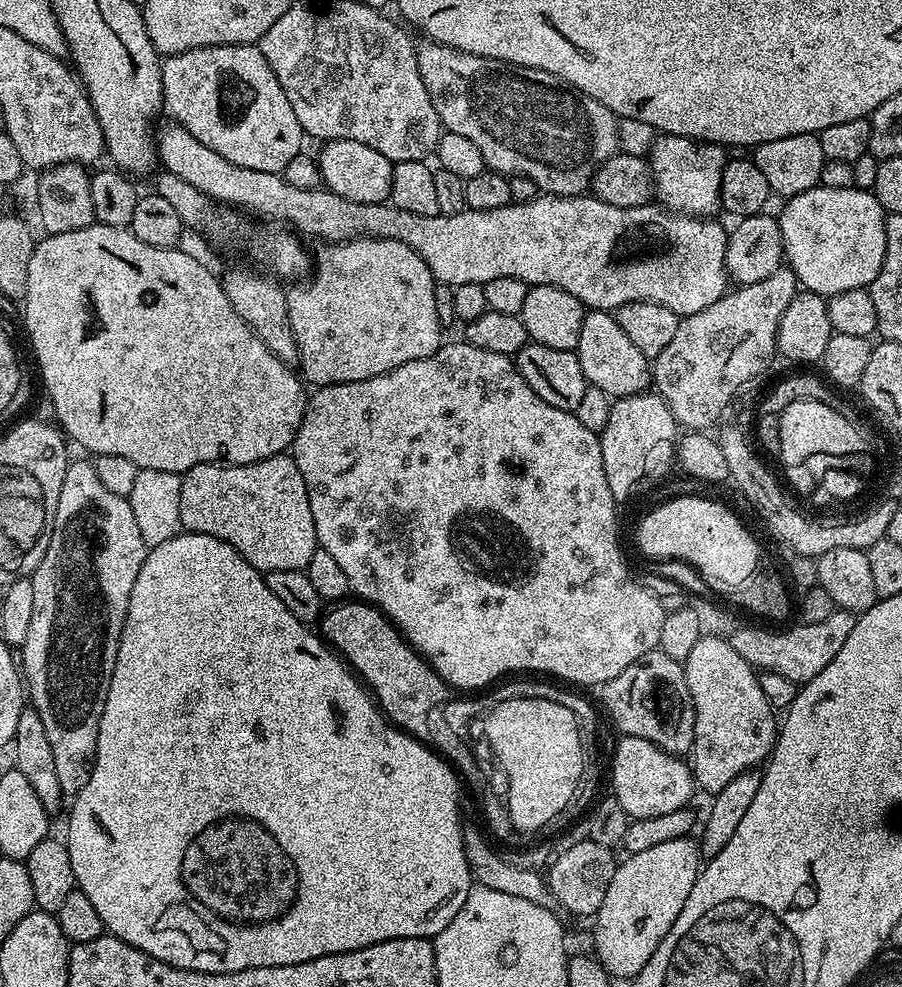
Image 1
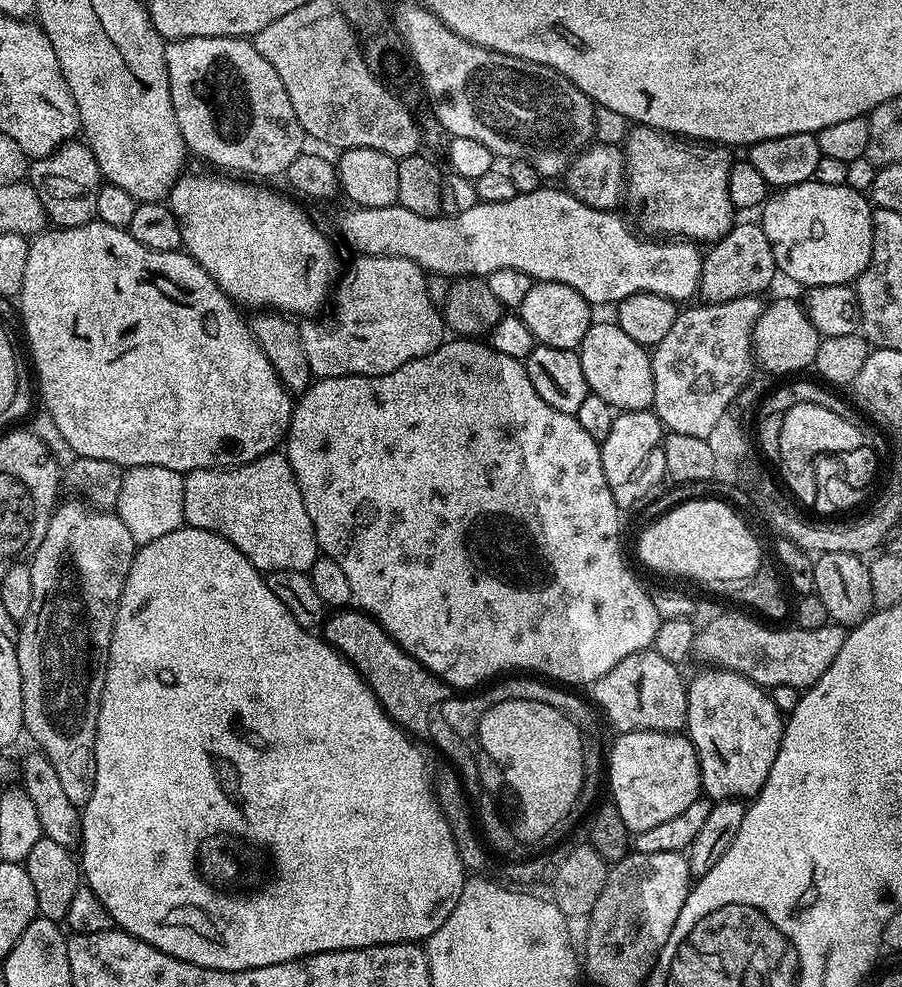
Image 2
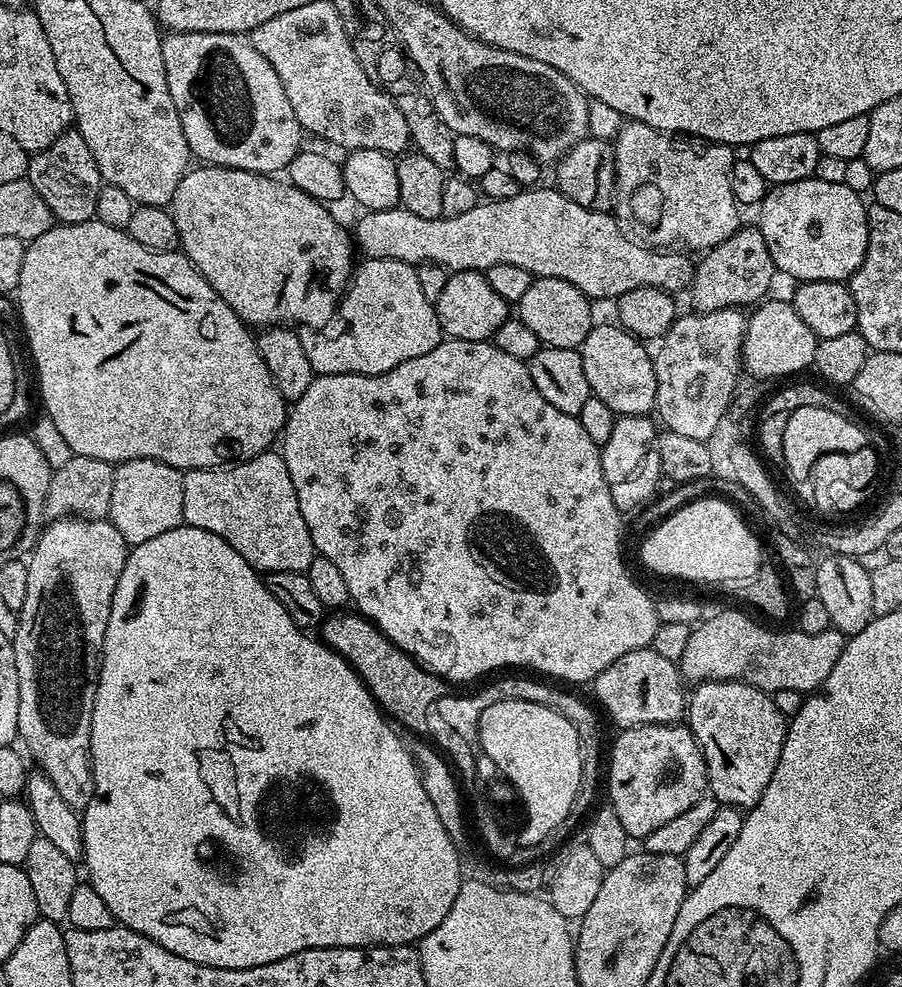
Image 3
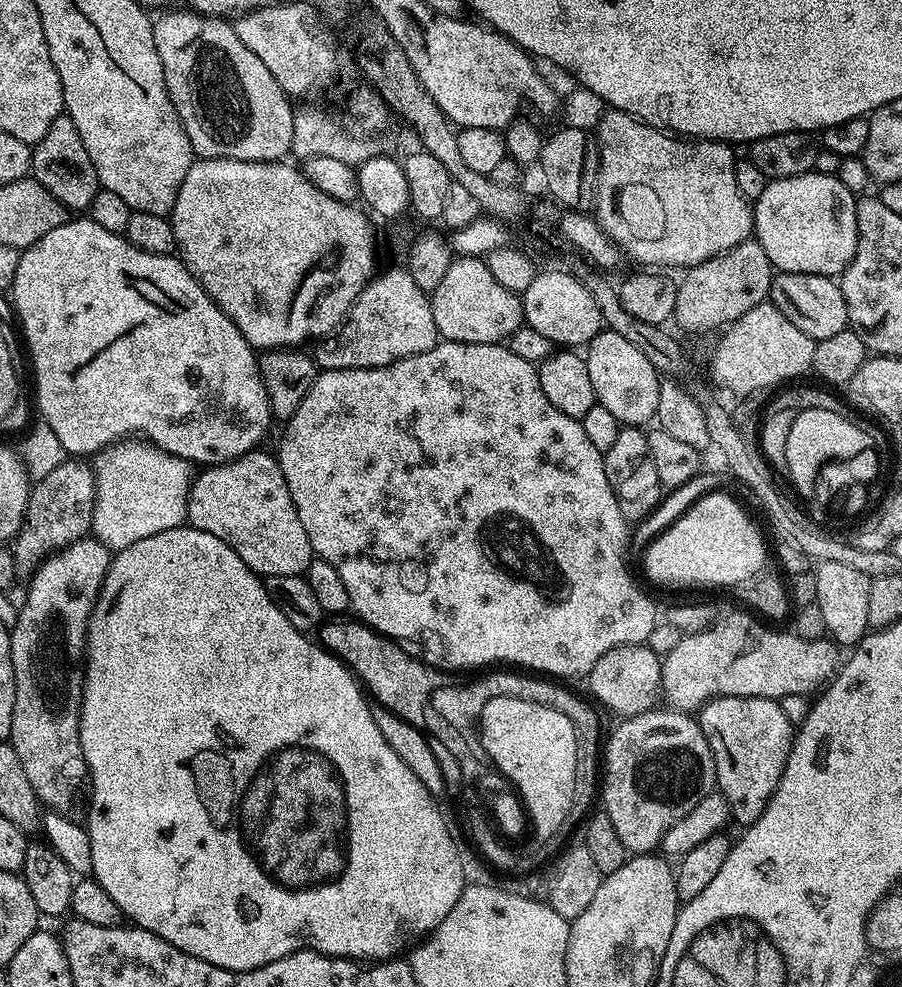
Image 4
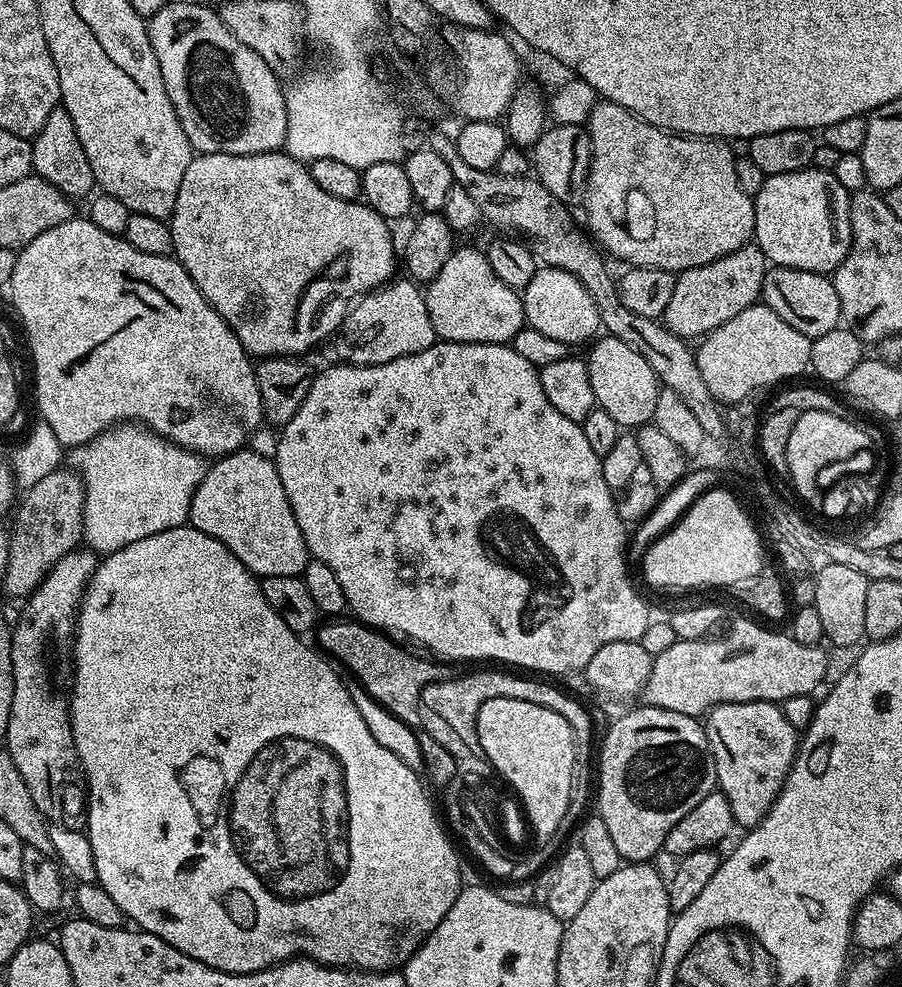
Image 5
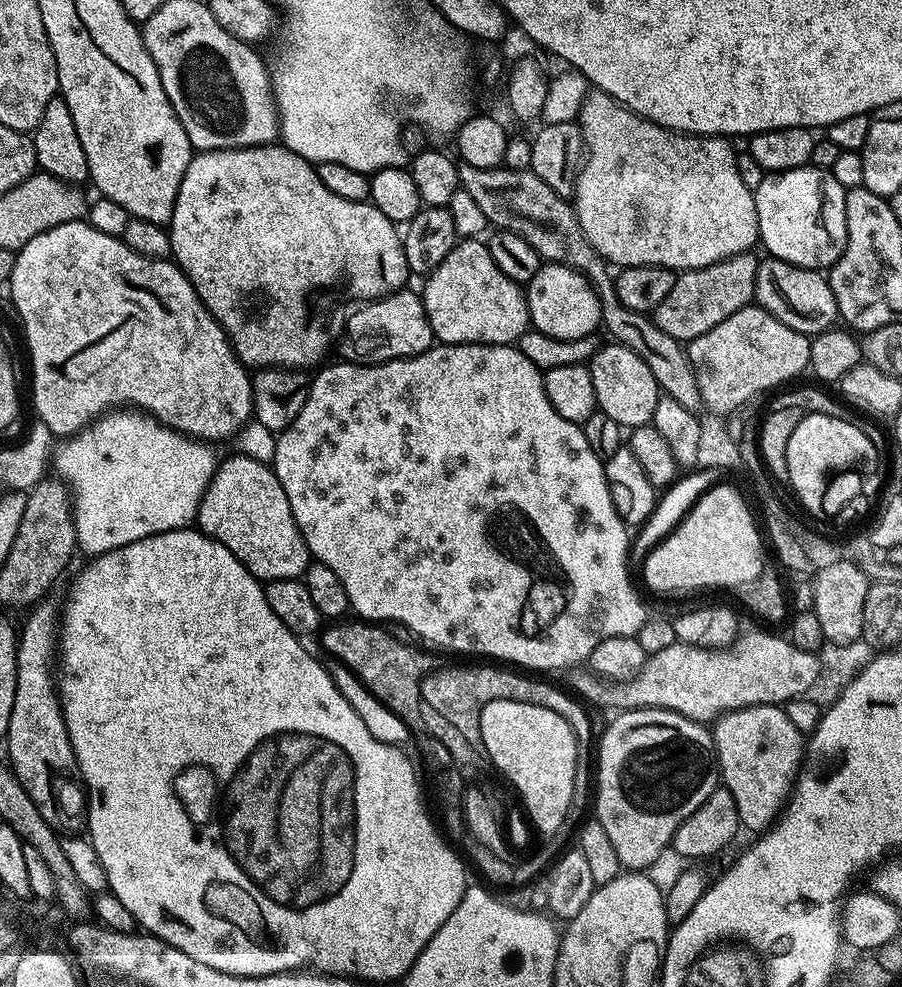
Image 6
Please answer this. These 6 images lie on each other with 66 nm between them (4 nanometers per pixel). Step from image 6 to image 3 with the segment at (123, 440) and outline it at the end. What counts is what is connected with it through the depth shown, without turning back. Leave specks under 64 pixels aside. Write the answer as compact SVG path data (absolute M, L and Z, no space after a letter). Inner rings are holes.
M125 460L114 468L114 494L110 498L110 510L107 519L111 520L126 538L129 546L142 542L150 542L157 534L166 534L166 530L174 530L184 524L182 514L182 486L184 477L181 469L172 468L157 460Z

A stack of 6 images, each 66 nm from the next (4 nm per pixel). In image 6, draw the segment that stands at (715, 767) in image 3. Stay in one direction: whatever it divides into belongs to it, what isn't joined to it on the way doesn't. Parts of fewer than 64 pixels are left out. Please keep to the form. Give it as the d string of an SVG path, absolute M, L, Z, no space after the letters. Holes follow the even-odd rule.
M755 704L724 713L715 721L711 734L716 744L722 784L734 794L741 825L756 832L752 834L763 833L781 815L793 792L806 751L802 733L794 730L783 707Z

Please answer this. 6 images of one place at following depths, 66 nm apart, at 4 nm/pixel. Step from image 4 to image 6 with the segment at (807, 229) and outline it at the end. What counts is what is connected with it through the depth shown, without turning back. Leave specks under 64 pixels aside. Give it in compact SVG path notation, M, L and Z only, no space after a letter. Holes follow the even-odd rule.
M805 166L786 170L785 172L769 172L762 178L762 186L754 189L756 209L758 210L759 243L773 260L790 262L799 268L827 270L836 263L846 246L846 212L845 189L834 178L827 168Z

